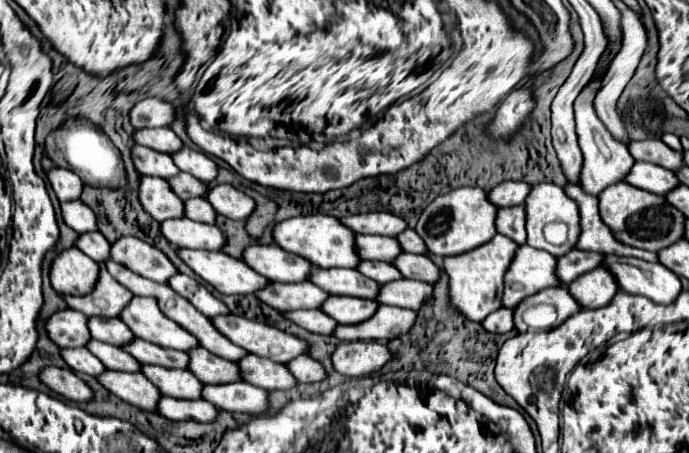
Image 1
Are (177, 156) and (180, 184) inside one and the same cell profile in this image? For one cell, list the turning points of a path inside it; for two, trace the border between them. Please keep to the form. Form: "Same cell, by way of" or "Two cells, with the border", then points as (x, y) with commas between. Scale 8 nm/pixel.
Two cells, with the border (181, 172), (189, 173), (190, 175), (193, 175), (193, 178), (199, 179), (201, 182), (204, 182), (206, 184)

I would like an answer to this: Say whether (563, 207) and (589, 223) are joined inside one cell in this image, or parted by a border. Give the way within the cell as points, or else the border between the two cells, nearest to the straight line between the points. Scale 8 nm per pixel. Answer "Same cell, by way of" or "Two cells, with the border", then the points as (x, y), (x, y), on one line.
Two cells, with the border (563, 187), (564, 193), (576, 202), (579, 209), (580, 234), (577, 242), (575, 242), (575, 248)

